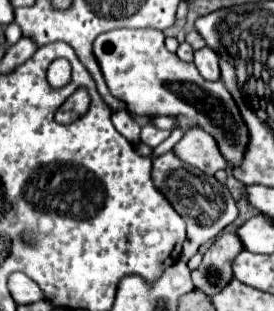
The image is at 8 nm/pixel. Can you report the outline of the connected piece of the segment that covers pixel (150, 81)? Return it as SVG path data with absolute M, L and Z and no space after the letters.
M154 28L112 30L94 40L92 52L100 64L110 94L126 102L128 112L140 116L170 114L184 130L202 126L214 136L228 164L240 164L248 144L248 130L238 106L234 104L234 98L230 96L222 80L204 80L194 64L186 64L178 60L176 54L168 52L162 32Z

